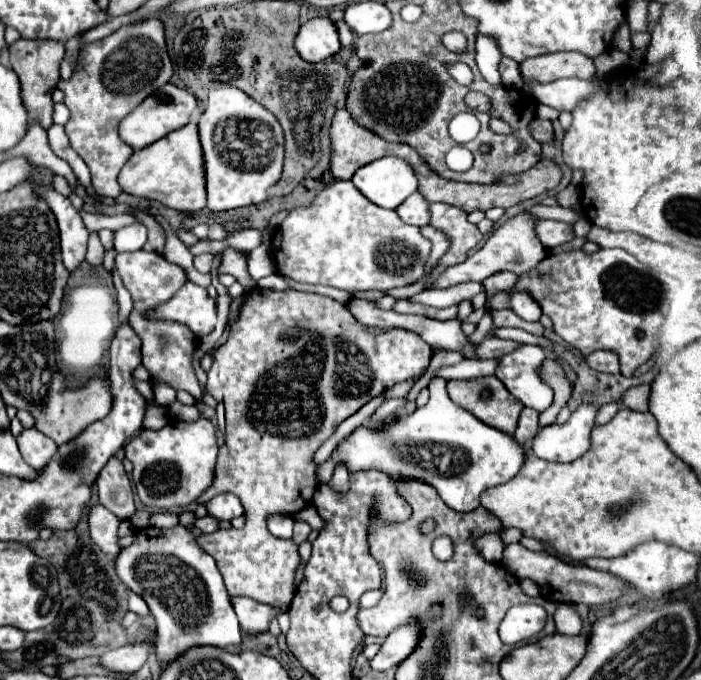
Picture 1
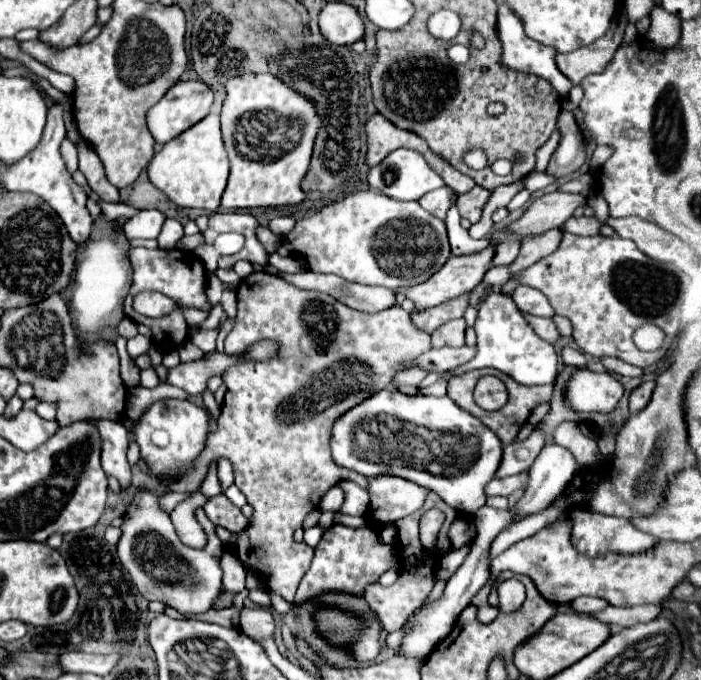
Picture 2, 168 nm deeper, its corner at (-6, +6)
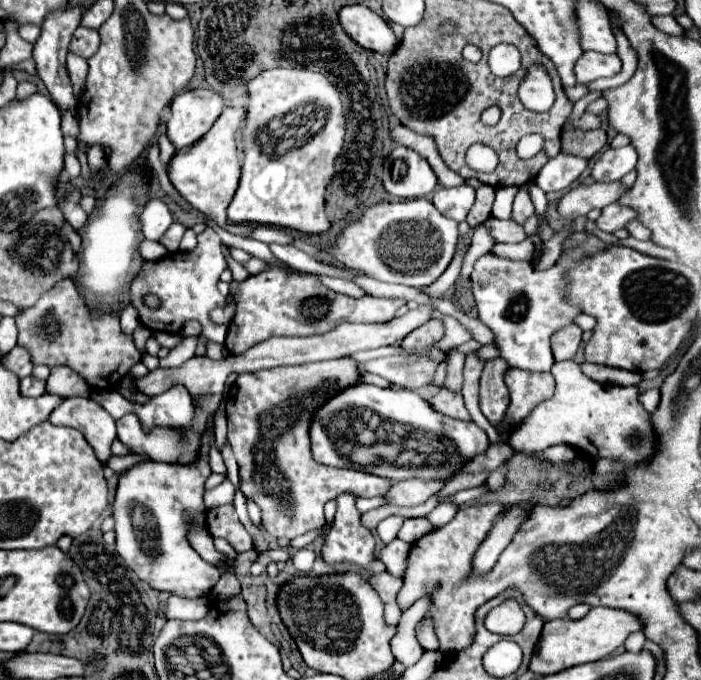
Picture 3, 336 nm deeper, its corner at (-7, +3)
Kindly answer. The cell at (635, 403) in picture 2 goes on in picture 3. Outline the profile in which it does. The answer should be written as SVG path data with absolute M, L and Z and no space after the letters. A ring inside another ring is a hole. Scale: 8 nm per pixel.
M649 389L649 391L641 393L639 401L645 405L645 409L647 409L649 413L653 413L653 411L657 409L657 405L659 405L659 389Z

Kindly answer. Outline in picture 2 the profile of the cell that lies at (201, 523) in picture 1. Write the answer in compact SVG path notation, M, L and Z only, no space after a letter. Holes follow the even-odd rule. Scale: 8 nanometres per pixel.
M218 494L214 498L210 498L204 504L204 512L206 516L212 520L212 524L224 526L230 532L238 532L246 526L246 516L240 512L240 508L236 508L224 494Z

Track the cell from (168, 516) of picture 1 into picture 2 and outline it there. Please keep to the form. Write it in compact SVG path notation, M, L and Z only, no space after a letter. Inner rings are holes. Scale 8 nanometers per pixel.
M196 492L196 494L188 496L186 500L182 500L170 512L170 518L172 518L172 524L174 524L176 532L178 532L178 538L184 544L190 544L192 548L204 548L206 546L206 534L204 534L204 530L200 528L200 524L194 518L194 510L202 508L206 504L206 500L208 500L206 496Z

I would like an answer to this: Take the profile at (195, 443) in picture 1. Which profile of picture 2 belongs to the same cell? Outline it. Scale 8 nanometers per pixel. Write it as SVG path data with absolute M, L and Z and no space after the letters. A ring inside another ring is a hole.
M160 400L154 402L134 428L134 438L140 446L140 456L154 478L160 482L176 482L188 474L200 456L210 432L210 414L206 408L190 400Z

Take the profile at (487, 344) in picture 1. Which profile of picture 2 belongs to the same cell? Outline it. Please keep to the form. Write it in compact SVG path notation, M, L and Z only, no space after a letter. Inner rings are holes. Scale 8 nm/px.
M460 346L460 348L432 348L424 352L414 366L420 366L428 372L438 372L438 370L450 370L456 368L476 356L476 346Z

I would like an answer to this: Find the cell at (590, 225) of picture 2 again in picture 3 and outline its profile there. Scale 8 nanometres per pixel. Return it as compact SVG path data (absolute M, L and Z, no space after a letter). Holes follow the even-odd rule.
M613 203L603 209L601 217L597 219L597 227L605 233L615 233L617 229L623 229L627 223L631 223L635 219L637 219L637 213L631 207L621 205L621 203Z

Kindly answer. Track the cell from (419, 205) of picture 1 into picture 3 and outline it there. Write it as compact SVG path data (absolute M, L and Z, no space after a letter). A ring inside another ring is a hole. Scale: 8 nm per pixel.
M459 185L451 189L439 189L431 195L431 203L445 215L455 221L465 221L467 213L475 203L475 189L469 185Z

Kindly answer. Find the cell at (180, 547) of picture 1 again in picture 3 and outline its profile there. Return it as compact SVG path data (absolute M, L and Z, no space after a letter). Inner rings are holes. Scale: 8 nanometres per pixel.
M209 427L203 433L203 445L199 459L189 467L169 463L137 463L119 473L117 493L113 501L113 519L117 533L117 553L125 563L147 581L153 589L171 591L181 597L201 597L201 593L215 587L219 569L199 557L199 553L187 543L185 519L205 511L203 491L205 479L211 475L207 463L209 451Z

